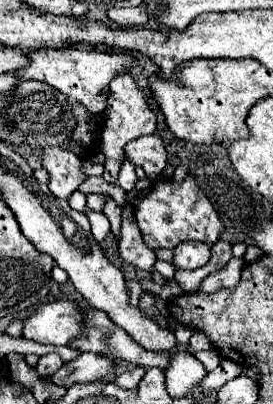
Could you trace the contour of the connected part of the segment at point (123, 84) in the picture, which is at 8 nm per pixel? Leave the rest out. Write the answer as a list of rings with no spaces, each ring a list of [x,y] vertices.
[[[119,73],[109,83],[109,89],[113,95],[107,99],[107,107],[103,111],[105,123],[103,123],[103,133],[101,133],[101,137],[103,137],[101,149],[103,149],[103,153],[107,153],[107,165],[105,165],[105,173],[103,173],[103,179],[107,183],[115,183],[115,179],[119,175],[119,169],[123,163],[123,161],[119,161],[119,157],[123,157],[123,145],[131,139],[137,139],[141,135],[151,135],[155,131],[155,121],[157,121],[155,113],[149,109],[147,101],[143,99],[143,93],[139,89],[131,91],[131,85],[135,85],[135,81],[127,73]]]

